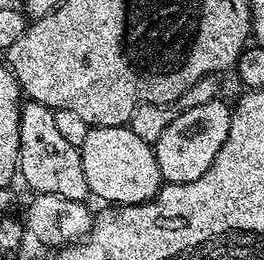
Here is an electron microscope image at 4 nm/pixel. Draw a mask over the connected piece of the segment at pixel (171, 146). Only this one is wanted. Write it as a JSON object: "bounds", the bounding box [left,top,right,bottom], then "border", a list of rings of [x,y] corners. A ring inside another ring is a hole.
{"bounds":[155,97,233,183],"border":[[[218,97],[207,101],[205,105],[195,105],[195,109],[187,109],[187,113],[179,113],[165,129],[159,133],[159,141],[155,145],[159,173],[165,183],[186,183],[195,181],[195,177],[203,177],[207,169],[211,169],[211,161],[215,161],[215,153],[223,149],[223,141],[227,141],[227,129],[231,129],[233,116],[230,104]]]}

